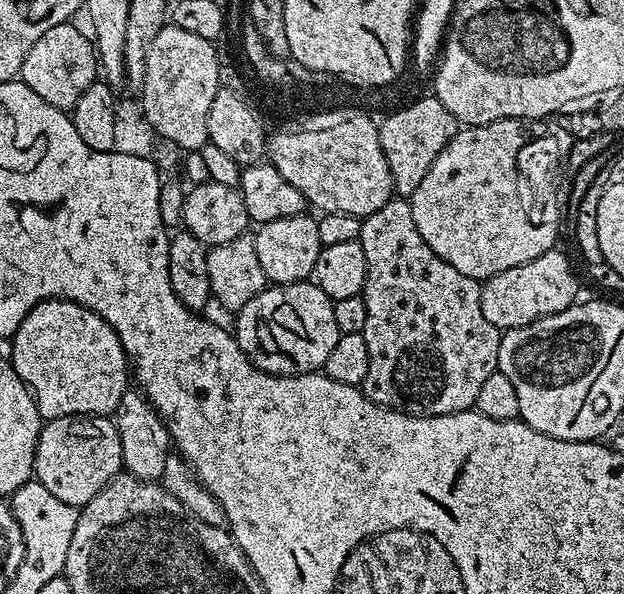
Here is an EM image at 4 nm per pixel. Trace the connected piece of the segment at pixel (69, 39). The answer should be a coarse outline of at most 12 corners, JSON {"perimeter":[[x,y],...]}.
{"perimeter":[[69,22],[30,39],[18,77],[70,111],[96,81],[90,37]]}

